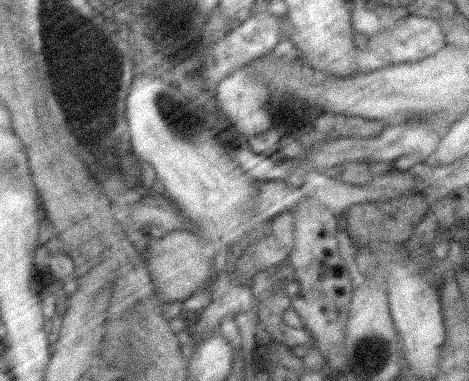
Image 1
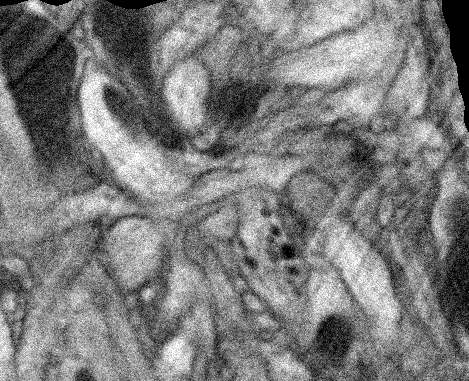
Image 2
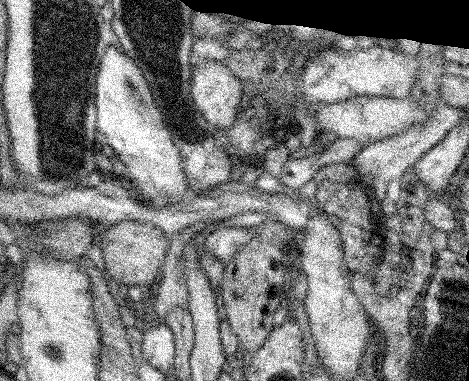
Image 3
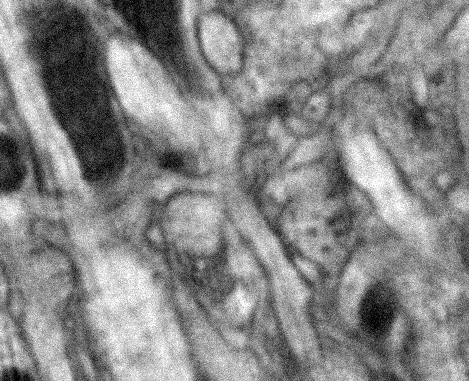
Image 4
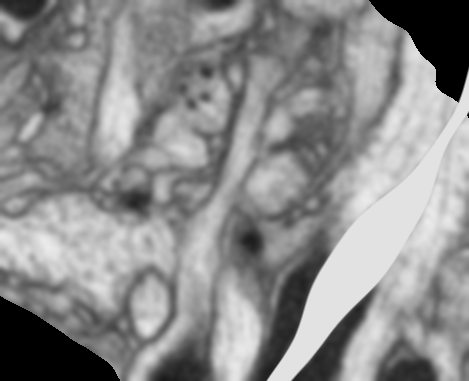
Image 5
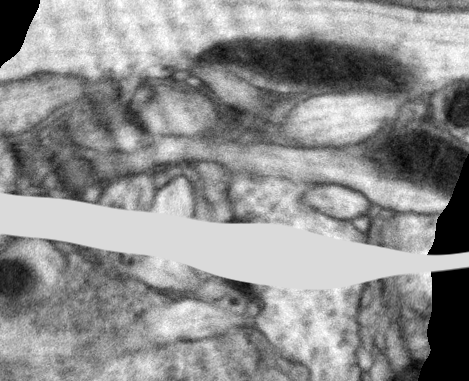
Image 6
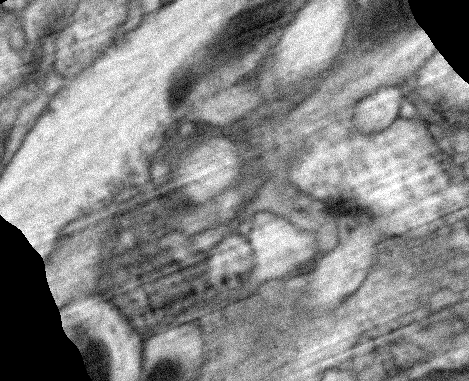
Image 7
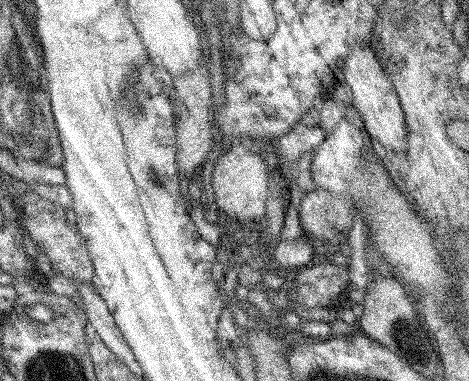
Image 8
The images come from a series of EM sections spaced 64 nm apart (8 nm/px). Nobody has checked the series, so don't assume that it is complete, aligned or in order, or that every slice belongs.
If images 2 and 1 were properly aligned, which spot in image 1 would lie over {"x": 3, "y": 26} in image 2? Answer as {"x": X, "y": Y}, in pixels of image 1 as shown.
{"x": 47, "y": 22}

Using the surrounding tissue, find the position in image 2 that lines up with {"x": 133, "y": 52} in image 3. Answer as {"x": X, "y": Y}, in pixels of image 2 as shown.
{"x": 110, "y": 62}

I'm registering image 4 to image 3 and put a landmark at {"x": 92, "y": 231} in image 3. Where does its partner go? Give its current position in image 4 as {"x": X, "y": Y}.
{"x": 146, "y": 212}

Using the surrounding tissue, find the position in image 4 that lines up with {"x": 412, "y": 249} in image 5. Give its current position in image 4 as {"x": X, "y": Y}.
{"x": 105, "y": 259}

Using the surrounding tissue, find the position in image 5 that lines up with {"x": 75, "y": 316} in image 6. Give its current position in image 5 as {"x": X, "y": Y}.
{"x": 166, "y": 28}

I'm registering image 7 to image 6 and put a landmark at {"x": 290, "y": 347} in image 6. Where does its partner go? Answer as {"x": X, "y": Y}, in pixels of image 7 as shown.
{"x": 420, "y": 226}

